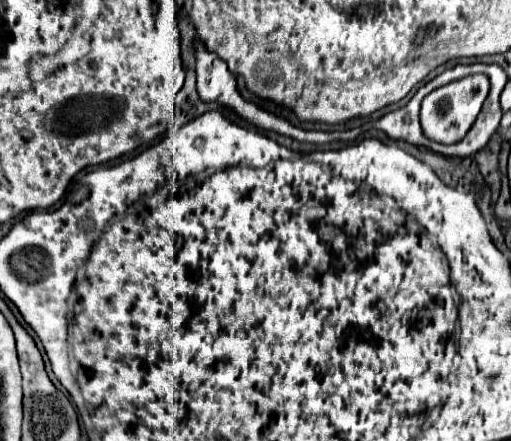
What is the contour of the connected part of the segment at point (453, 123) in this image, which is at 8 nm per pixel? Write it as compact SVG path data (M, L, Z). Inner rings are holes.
M471 74L471 76L465 76L461 80L453 80L441 88L429 92L423 98L421 114L419 114L425 136L431 140L437 140L441 144L459 142L467 134L467 130L473 126L487 94L489 94L489 78L485 74Z

